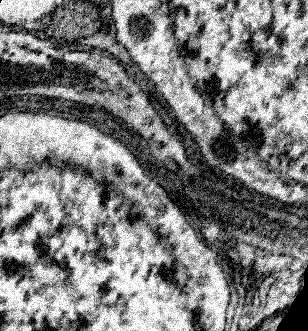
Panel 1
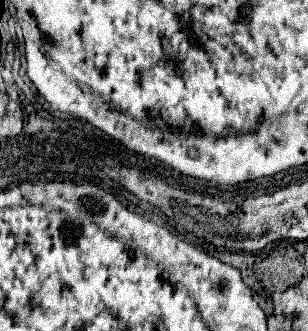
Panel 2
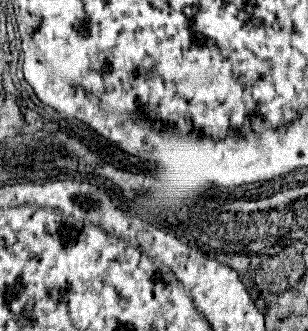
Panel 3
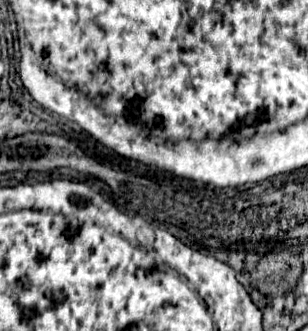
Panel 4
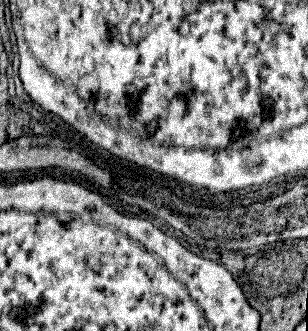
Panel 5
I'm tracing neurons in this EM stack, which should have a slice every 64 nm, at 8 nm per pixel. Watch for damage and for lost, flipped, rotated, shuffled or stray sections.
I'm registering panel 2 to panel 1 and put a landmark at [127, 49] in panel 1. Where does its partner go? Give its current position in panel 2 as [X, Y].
[225, 262]

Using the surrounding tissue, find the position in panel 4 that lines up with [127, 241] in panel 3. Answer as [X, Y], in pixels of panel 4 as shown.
[127, 239]

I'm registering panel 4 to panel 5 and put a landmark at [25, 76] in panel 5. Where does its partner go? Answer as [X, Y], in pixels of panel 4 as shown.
[24, 81]

